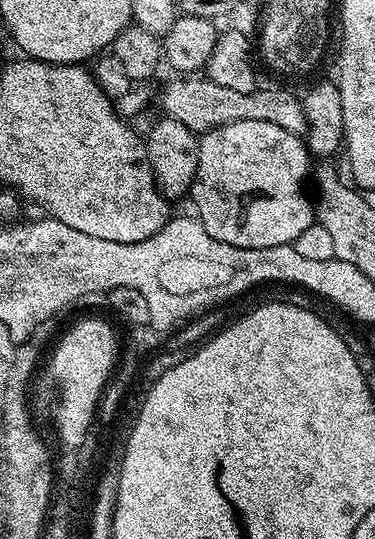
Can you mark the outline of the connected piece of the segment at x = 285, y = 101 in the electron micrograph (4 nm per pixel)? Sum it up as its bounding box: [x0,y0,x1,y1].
[160,75,309,135]

